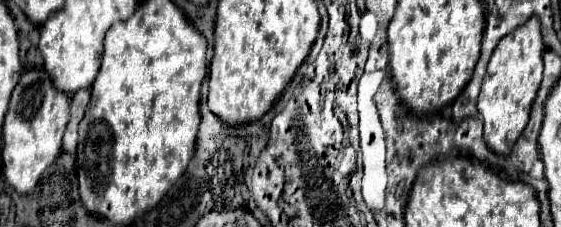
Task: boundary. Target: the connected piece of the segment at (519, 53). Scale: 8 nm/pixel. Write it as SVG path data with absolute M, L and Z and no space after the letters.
M533 16L533 20L527 20L527 24L523 24L523 28L517 28L499 42L489 60L477 108L485 126L485 142L495 154L509 156L517 138L529 122L531 104L543 78L543 52L545 44L541 40L541 24Z

